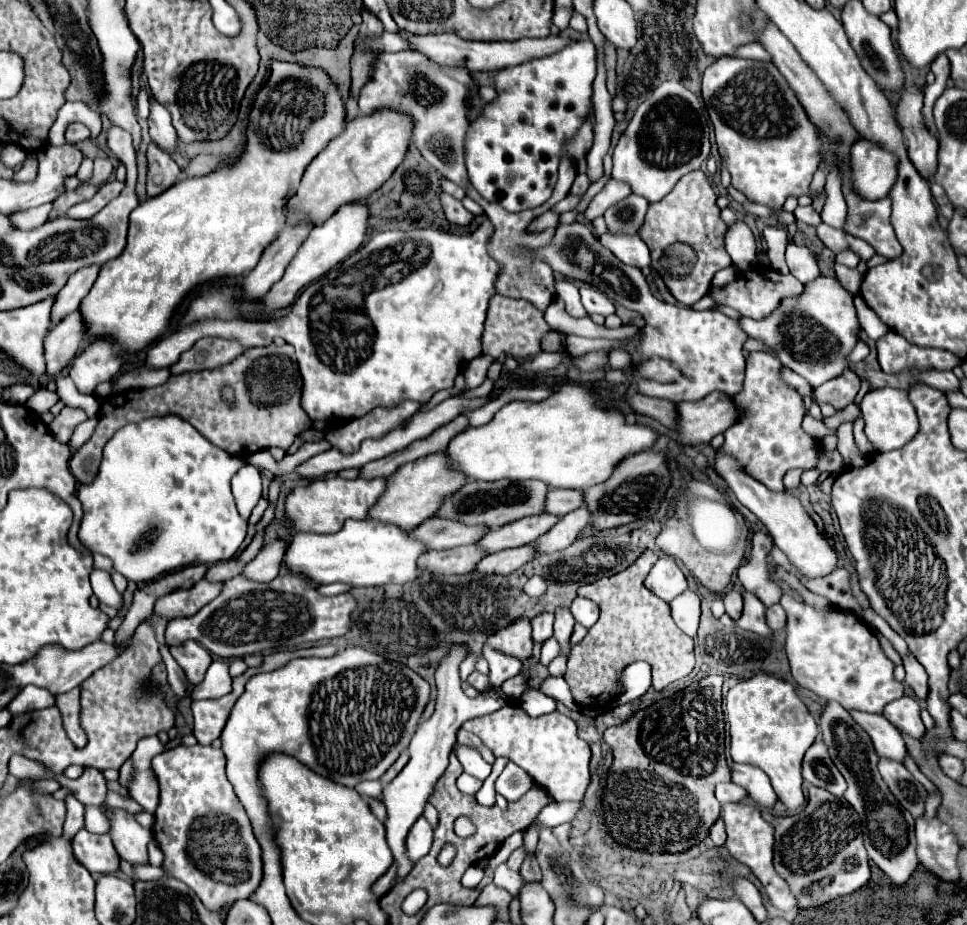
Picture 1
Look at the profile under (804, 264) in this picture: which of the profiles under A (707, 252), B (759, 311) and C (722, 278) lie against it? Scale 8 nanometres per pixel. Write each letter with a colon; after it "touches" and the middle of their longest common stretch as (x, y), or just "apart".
A: apart
B: touches (797, 278)
C: apart

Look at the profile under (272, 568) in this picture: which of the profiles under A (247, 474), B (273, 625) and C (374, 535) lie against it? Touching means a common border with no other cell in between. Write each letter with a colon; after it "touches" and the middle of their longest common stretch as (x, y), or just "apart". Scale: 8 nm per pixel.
A: apart
B: touches (261, 581)
C: touches (283, 555)

